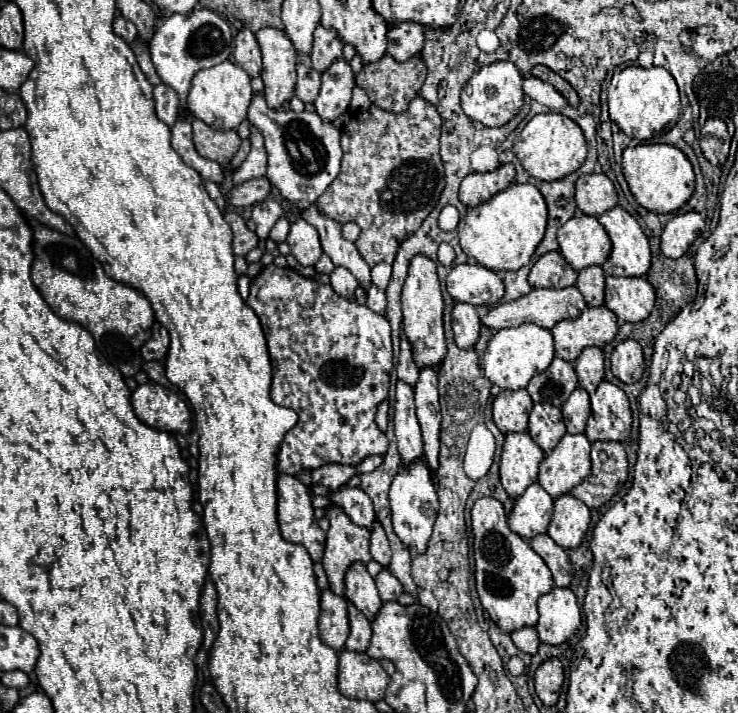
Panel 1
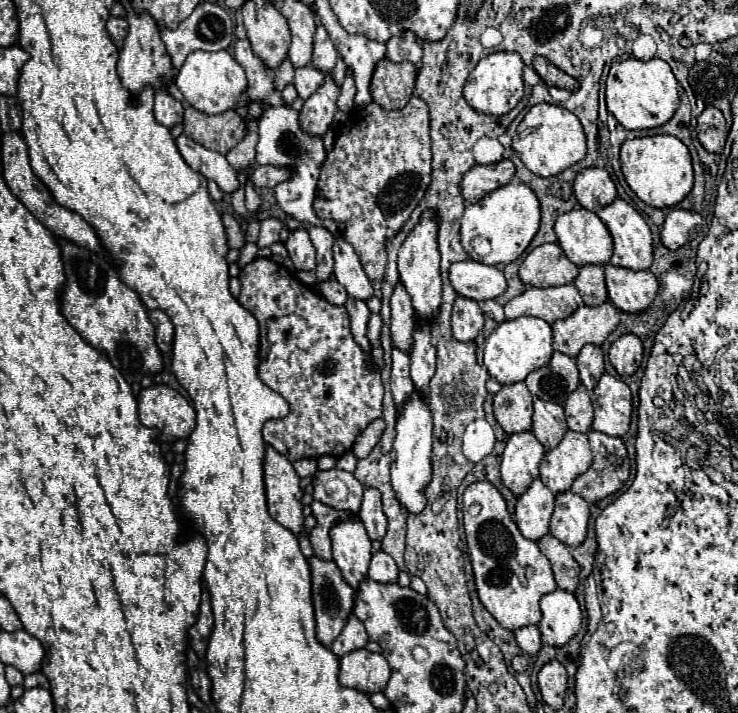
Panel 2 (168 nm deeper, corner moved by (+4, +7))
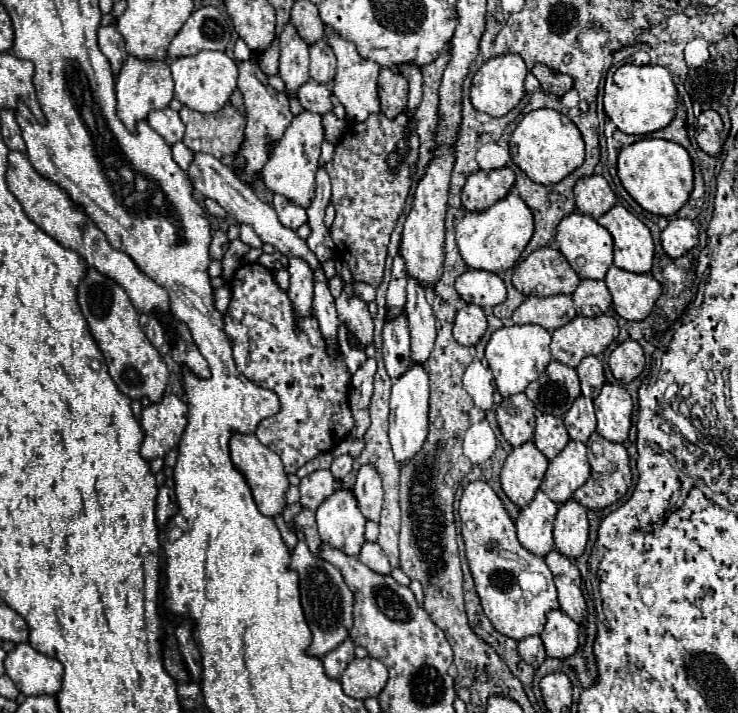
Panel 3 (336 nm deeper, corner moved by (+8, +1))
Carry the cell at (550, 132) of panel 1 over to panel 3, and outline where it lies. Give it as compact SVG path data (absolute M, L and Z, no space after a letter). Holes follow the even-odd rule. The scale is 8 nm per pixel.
M540 108L528 112L510 138L512 162L536 184L556 184L584 162L584 142L580 130L562 112Z

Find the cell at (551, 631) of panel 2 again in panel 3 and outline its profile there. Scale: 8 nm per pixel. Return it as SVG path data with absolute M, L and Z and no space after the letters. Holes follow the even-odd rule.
M550 610L546 618L546 628L540 634L546 654L558 660L572 656L578 650L580 626L562 610Z

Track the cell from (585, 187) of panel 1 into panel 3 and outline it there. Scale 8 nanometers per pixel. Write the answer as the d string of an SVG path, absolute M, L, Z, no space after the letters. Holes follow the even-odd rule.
M604 176L580 178L574 186L574 196L578 210L594 220L608 212L616 202L616 196Z

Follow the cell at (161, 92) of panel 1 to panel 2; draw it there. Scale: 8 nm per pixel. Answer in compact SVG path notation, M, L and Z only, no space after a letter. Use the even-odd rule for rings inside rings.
M166 90L156 92L154 116L156 116L158 124L162 124L166 128L172 128L172 126L182 122L182 114L184 114L184 108L178 100L174 100Z

